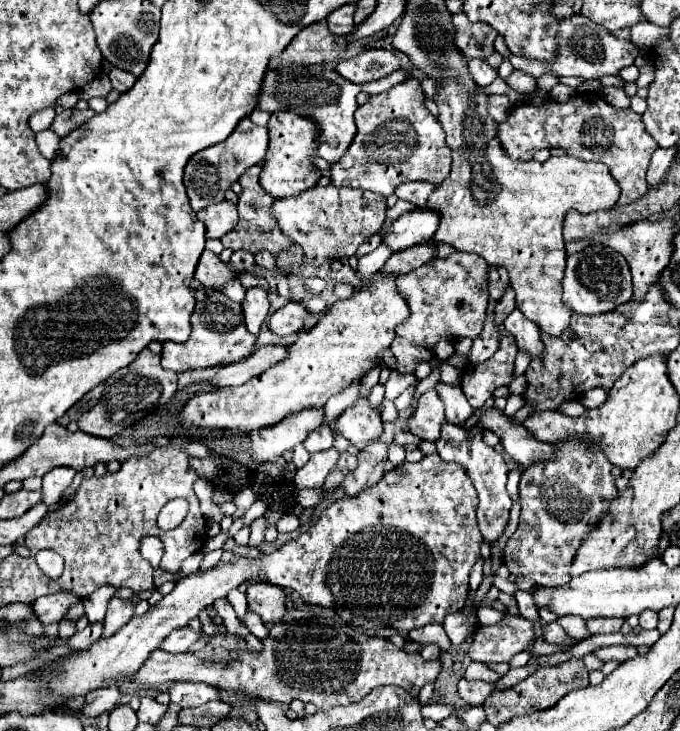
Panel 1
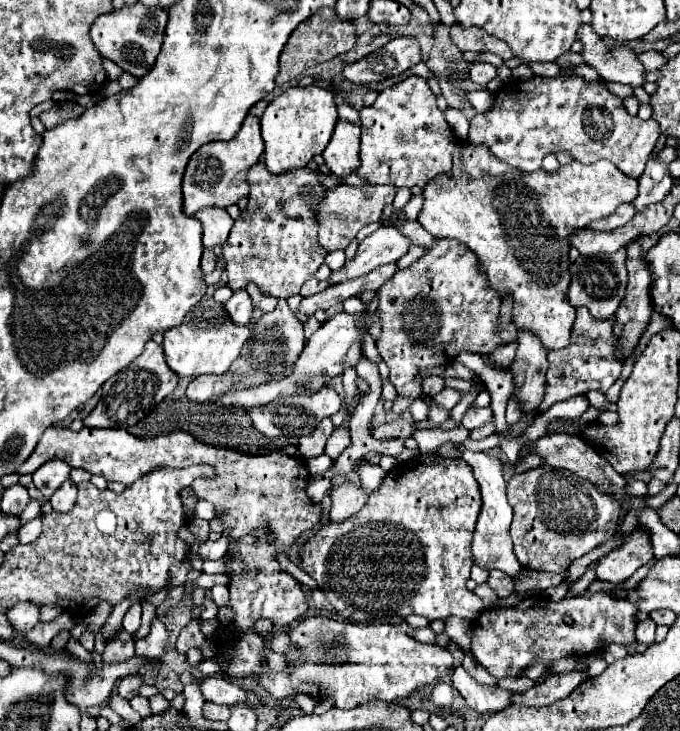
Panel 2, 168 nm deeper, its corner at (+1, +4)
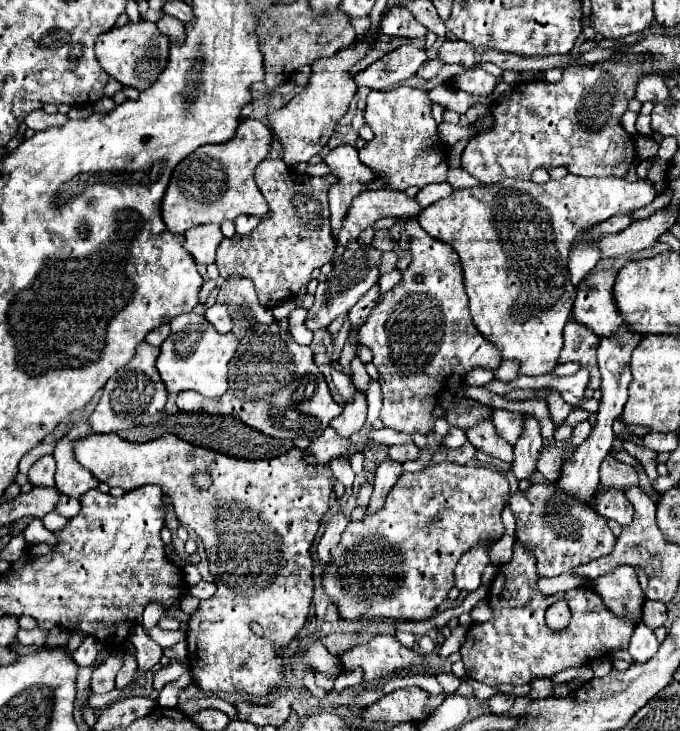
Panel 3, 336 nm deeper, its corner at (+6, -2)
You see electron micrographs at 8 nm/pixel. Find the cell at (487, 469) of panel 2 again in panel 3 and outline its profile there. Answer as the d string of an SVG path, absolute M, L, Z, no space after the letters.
M481 545L461 557L455 567L455 587L459 591L475 591L481 583L481 573L489 565L489 545Z

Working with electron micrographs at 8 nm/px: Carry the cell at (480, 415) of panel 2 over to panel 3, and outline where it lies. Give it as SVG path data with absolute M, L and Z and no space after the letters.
M491 421L479 423L477 427L467 431L467 439L483 453L501 459L505 463L513 463L513 445L509 445L505 439L501 439L493 427Z

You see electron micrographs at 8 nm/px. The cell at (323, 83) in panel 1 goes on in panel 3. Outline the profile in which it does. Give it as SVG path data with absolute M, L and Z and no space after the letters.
M341 145L333 149L325 163L329 165L333 175L341 175L339 183L335 183L329 191L329 207L331 207L331 235L337 239L341 231L341 223L347 217L351 201L369 189L369 183L375 181L375 175L369 167L365 167L359 157L357 149L349 145Z

